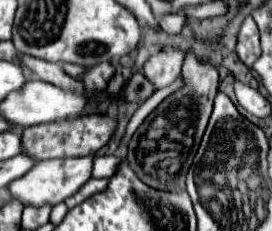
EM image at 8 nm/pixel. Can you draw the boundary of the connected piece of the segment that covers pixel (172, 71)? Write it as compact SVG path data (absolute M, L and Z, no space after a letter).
M164 50L156 56L152 56L144 68L142 74L146 76L146 80L156 88L164 88L168 84L172 84L182 70L182 62L184 62L184 54L178 50Z

